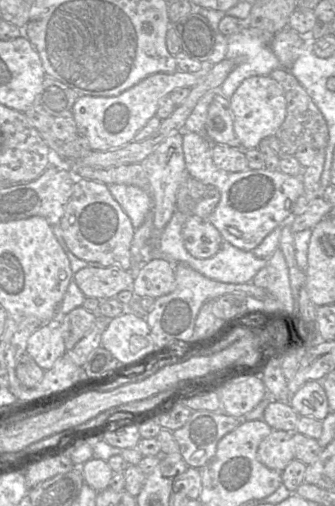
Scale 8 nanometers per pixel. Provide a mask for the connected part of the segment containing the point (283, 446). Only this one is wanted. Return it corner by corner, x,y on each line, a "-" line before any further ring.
273,430
260,443
257,451
258,460
274,471
283,471
295,459
293,433

